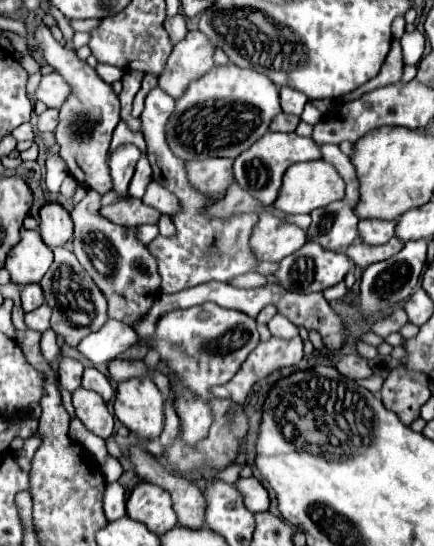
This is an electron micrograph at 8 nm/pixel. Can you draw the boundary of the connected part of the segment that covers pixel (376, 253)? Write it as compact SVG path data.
M394 236L390 242L380 244L380 246L356 242L356 244L352 244L352 246L346 250L346 254L352 258L354 264L366 268L366 266L370 266L370 264L374 264L374 262L382 262L382 260L394 256L394 254L396 254L398 250L402 250L402 248L404 248L404 242Z

